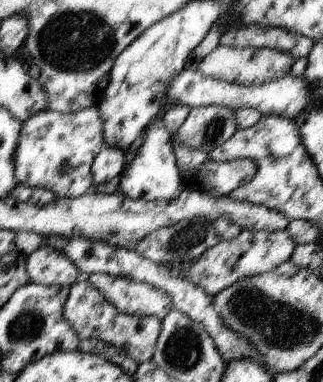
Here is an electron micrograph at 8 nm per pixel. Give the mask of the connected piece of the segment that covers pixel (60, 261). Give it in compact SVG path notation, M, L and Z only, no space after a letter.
M44 242L25 261L27 275L33 283L71 286L81 274L81 269L77 269L77 265L65 253Z

